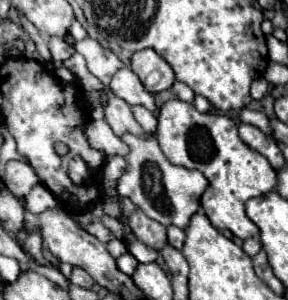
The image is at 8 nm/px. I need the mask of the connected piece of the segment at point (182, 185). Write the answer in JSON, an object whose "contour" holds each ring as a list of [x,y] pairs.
{"contour":[[[128,133],[122,137],[122,141],[130,145],[130,153],[124,157],[128,167],[118,181],[120,197],[128,197],[150,219],[162,223],[164,227],[176,225],[180,229],[186,229],[190,217],[200,209],[200,197],[208,187],[208,179],[200,171],[172,165],[164,157],[154,135],[150,135],[150,139],[140,139]]]}

